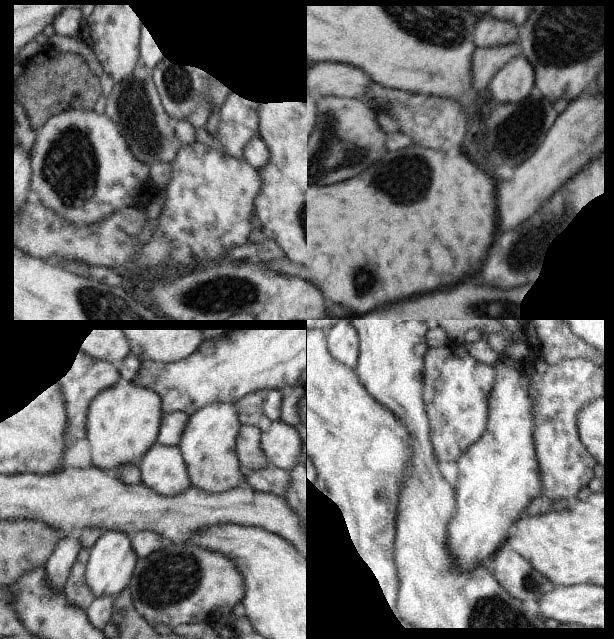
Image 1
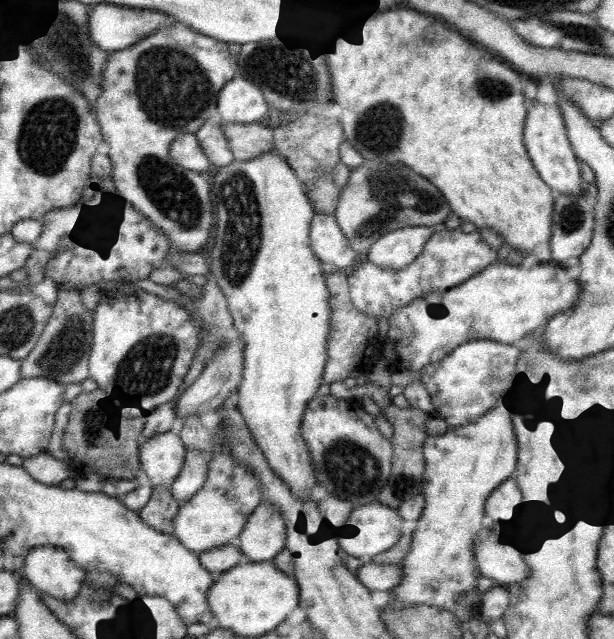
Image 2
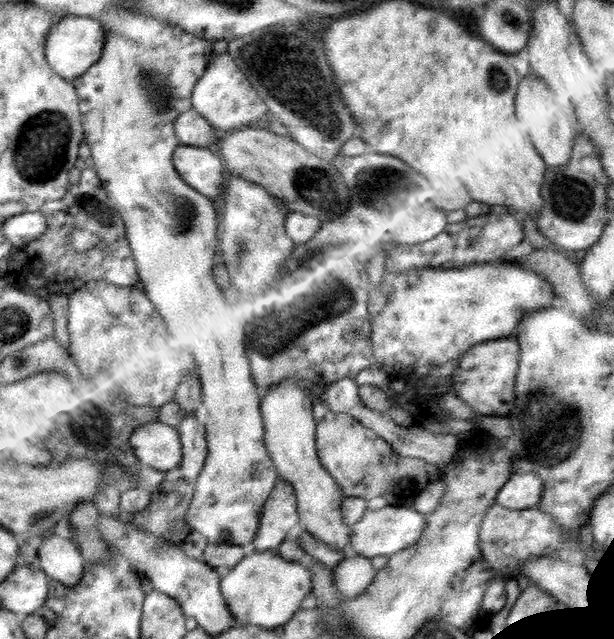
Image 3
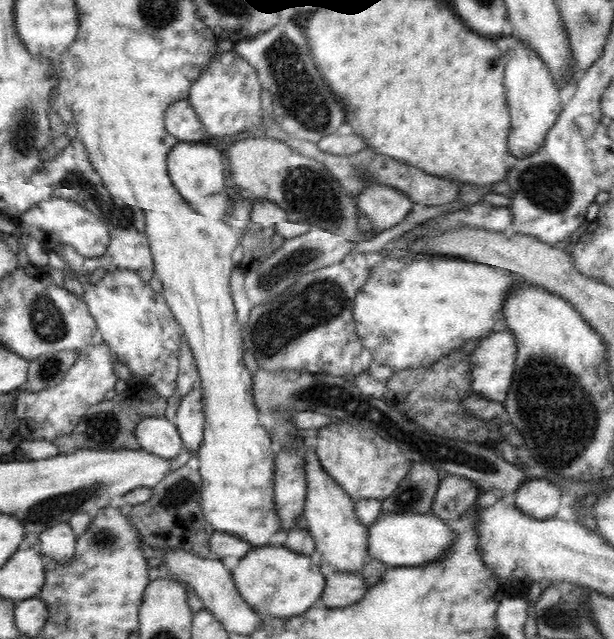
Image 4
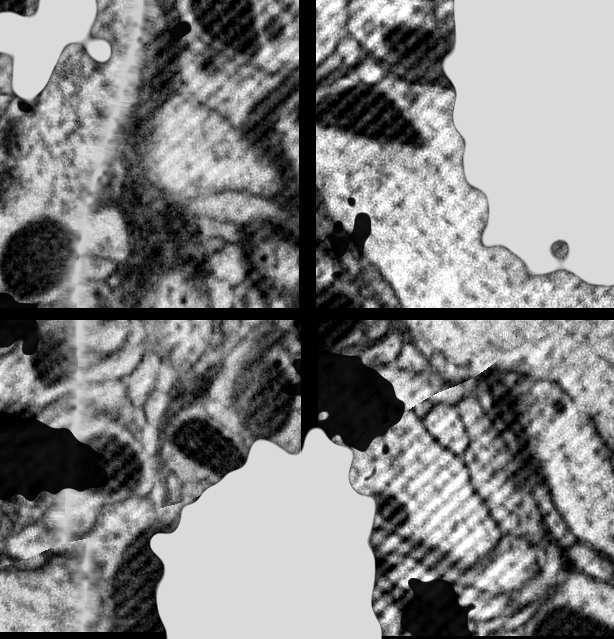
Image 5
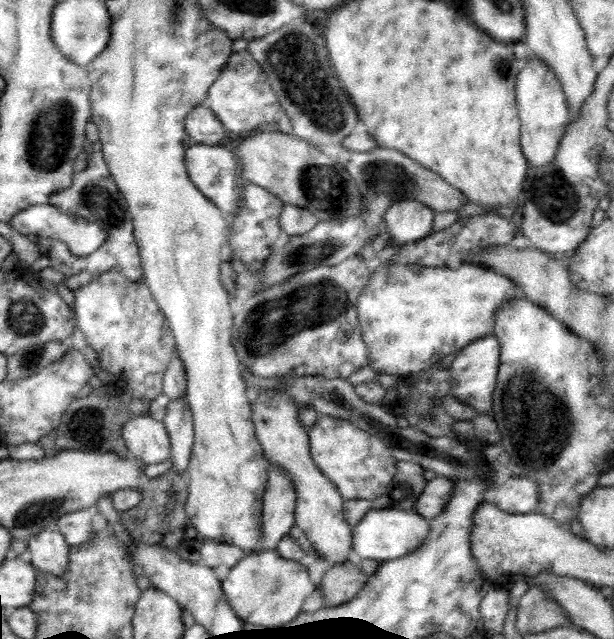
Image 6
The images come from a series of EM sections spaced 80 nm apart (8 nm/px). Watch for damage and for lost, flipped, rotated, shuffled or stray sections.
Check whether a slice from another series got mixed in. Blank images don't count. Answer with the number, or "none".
5

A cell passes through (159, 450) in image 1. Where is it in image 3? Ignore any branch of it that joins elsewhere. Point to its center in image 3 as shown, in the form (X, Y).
(279, 514)

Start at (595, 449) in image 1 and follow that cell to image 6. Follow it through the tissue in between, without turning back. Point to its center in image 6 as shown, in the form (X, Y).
(407, 222)

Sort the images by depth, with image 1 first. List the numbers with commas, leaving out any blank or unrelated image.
1, 2, 3, 6, 4

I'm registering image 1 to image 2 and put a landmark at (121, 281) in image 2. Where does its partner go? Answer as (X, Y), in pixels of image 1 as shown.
(160, 201)

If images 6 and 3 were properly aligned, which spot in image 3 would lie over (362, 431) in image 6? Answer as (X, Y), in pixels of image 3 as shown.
(365, 431)

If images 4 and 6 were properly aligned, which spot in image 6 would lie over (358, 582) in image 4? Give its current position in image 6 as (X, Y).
(348, 581)

